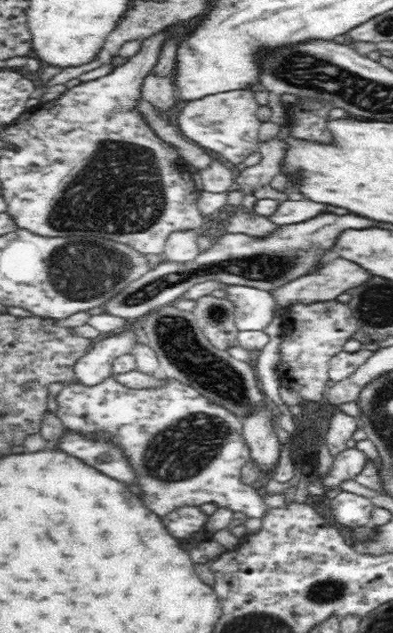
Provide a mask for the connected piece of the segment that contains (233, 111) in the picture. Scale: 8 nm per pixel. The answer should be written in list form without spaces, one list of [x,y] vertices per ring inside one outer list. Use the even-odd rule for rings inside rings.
[[[227,91],[217,95],[206,95],[204,98],[185,103],[177,115],[177,127],[180,134],[189,141],[206,149],[223,155],[221,159],[237,165],[245,161],[241,155],[259,152],[259,127],[262,121],[258,118],[260,105],[249,91]]]

